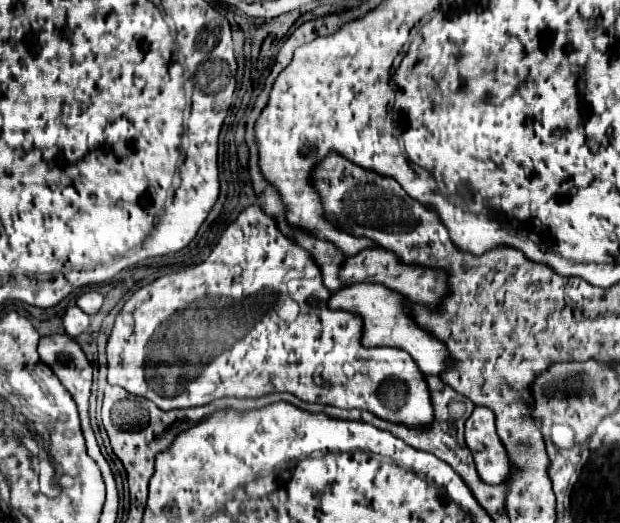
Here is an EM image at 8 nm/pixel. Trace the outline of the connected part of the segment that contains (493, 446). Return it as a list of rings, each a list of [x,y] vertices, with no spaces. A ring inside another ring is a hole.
[[[484,406],[474,408],[466,420],[466,444],[474,456],[478,474],[490,476],[490,484],[502,484],[510,472],[510,462],[496,434],[492,410]]]

